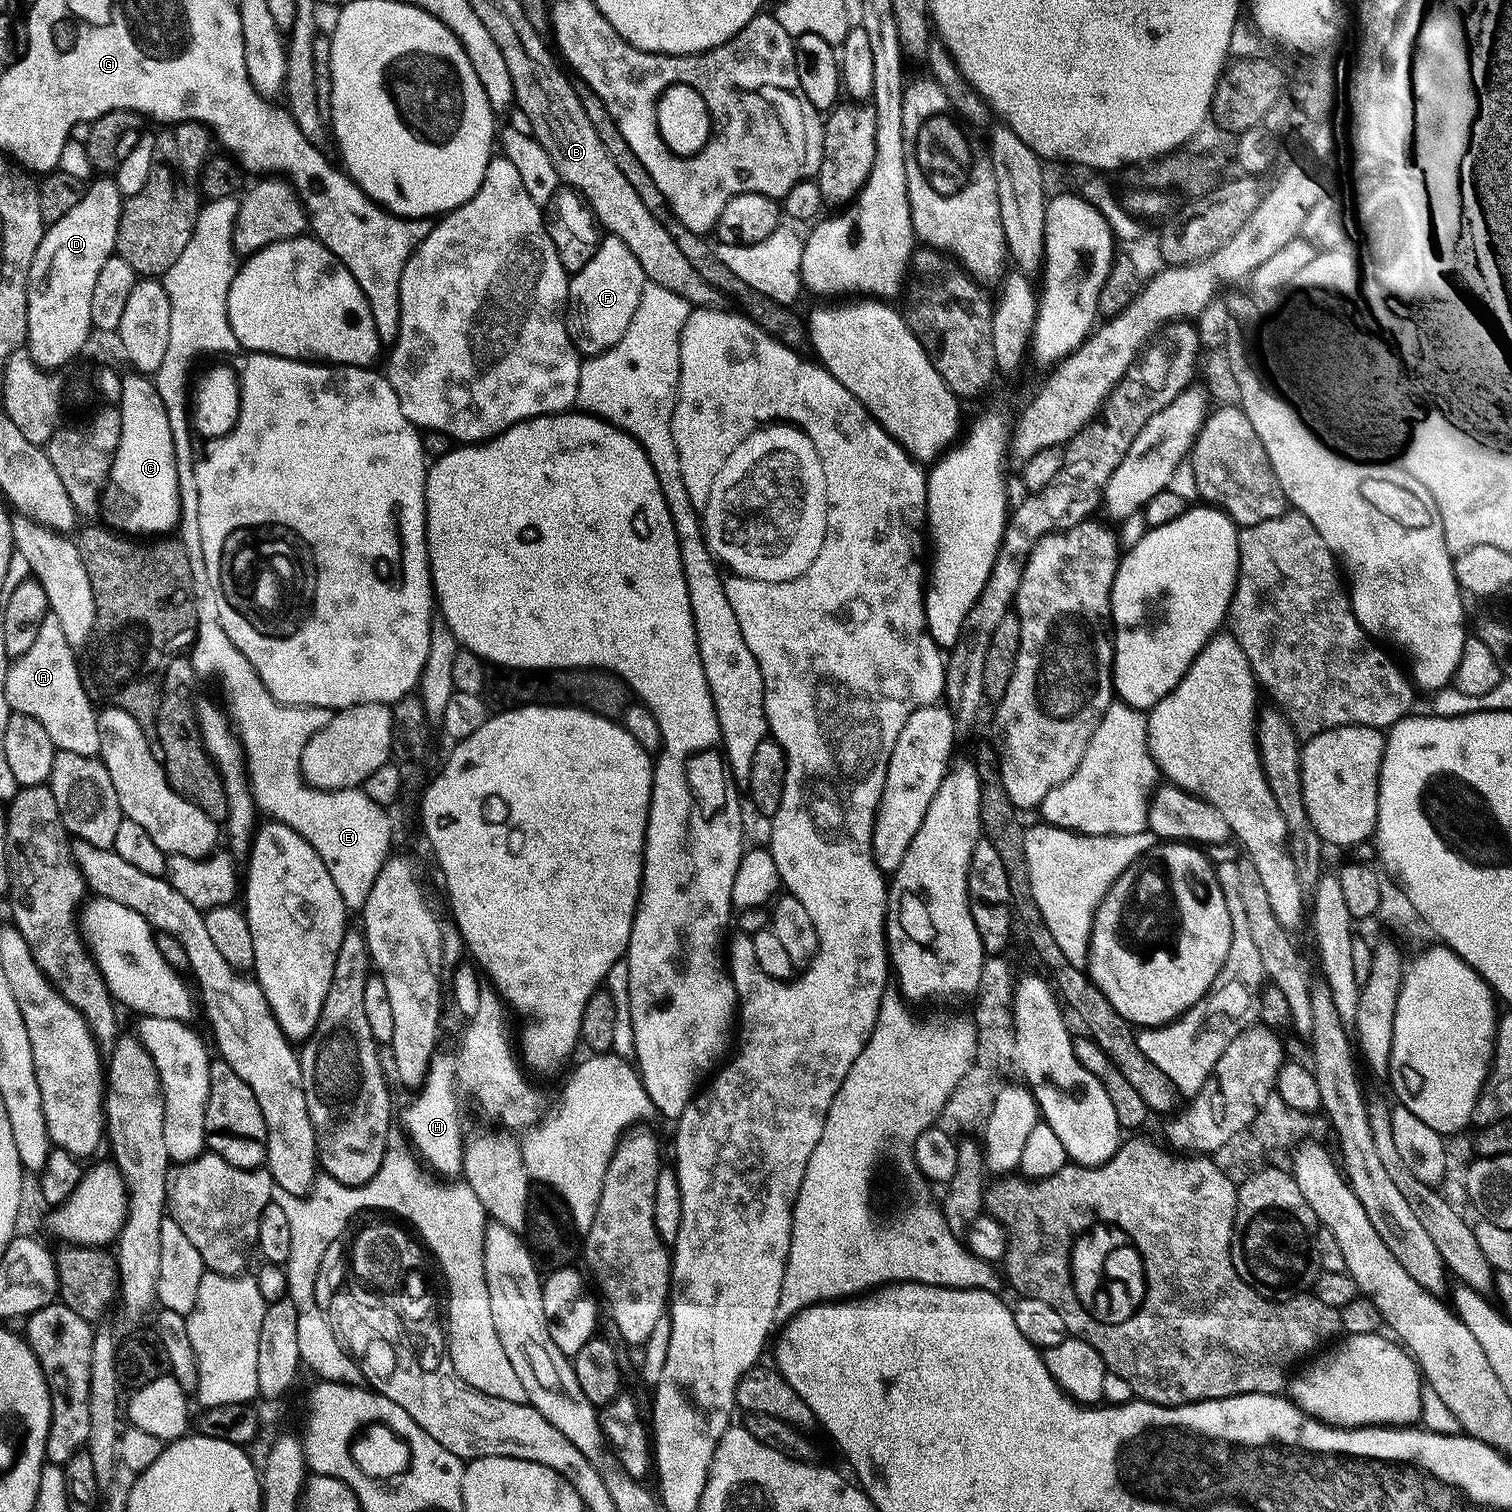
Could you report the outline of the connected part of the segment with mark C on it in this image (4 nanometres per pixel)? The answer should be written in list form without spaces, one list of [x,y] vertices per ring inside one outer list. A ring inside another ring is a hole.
[[[139,374],[123,377],[122,398],[119,402],[122,414],[122,442],[112,463],[110,483],[102,494],[102,517],[111,529],[130,536],[168,536],[181,523],[178,468],[174,434],[170,434],[170,418],[158,394],[155,383],[147,376]]]

